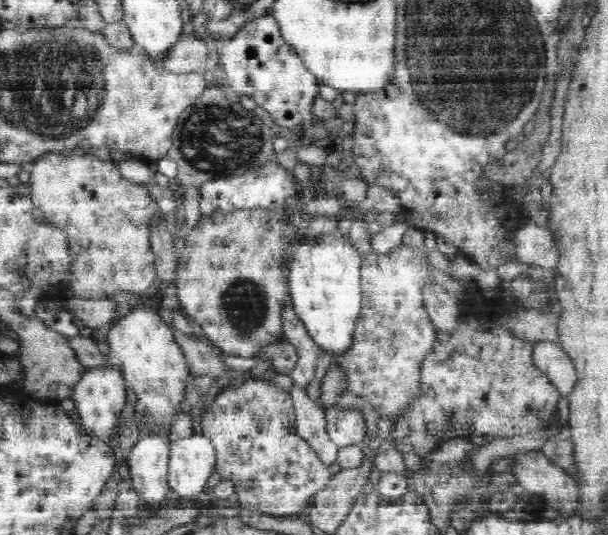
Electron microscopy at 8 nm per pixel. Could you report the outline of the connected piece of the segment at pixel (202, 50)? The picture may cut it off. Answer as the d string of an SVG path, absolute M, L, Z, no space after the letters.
M193 32L183 35L173 56L161 63L163 68L173 73L201 72L211 52L211 47L205 44L206 41L207 38L197 38Z

